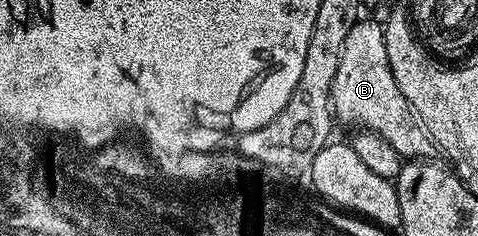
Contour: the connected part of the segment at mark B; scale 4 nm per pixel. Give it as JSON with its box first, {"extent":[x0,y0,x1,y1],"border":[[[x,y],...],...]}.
{"extent":[332,18,437,158],"border":[[[361,18],[346,34],[346,46],[338,62],[338,74],[334,74],[332,87],[332,111],[335,119],[344,124],[353,124],[356,130],[382,134],[402,158],[432,158],[437,155],[436,143],[423,122],[416,117],[410,102],[398,90],[394,74],[390,70],[390,58],[386,58],[384,25],[378,19]]]}

